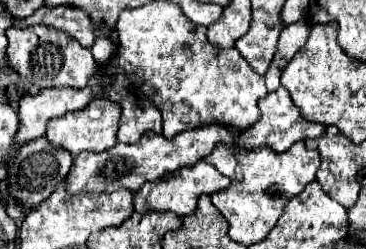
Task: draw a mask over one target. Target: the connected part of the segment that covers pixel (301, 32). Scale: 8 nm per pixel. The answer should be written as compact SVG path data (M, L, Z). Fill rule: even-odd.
M298 21L298 23L282 29L280 39L278 39L278 49L276 49L274 59L264 75L268 91L276 91L280 87L282 69L296 55L296 51L306 43L306 39L308 39L308 23L306 21Z

